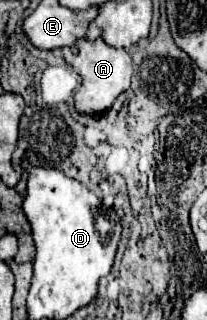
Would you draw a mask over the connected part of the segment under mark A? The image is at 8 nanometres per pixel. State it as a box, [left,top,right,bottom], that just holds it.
[63,39,133,115]

